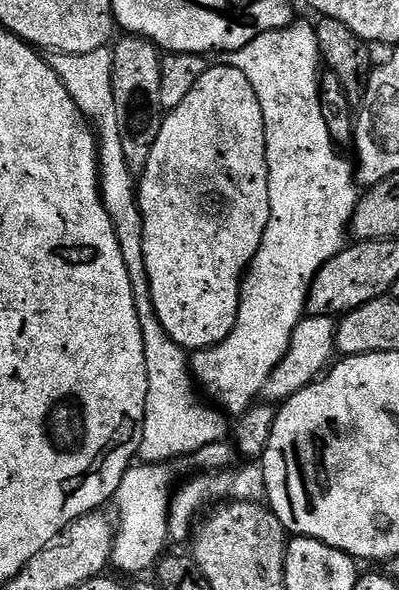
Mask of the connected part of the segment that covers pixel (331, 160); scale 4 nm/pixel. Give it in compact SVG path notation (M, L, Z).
M296 20L290 26L265 32L240 50L232 50L226 55L226 65L237 68L253 84L253 92L257 92L257 100L261 104L261 112L265 116L265 148L267 149L267 171L269 172L269 208L271 219L265 228L265 236L261 236L261 248L257 248L257 256L247 267L243 275L243 287L239 289L239 311L233 324L233 332L225 336L225 340L216 346L194 351L189 357L161 328L161 320L157 320L153 308L153 296L149 288L149 272L145 268L145 236L143 235L143 217L139 211L137 197L137 175L125 164L125 148L121 148L121 127L117 125L117 104L113 104L113 56L107 46L97 48L97 52L84 54L51 54L49 61L53 72L61 76L61 84L69 88L69 96L73 96L73 104L81 108L97 131L97 149L99 152L99 190L103 194L105 212L109 212L109 220L113 220L113 228L117 232L117 244L121 244L121 256L125 259L125 269L129 271L129 284L133 284L133 300L137 304L137 316L141 320L141 336L145 340L145 372L149 376L149 392L145 396L145 424L143 439L139 445L138 457L147 462L171 462L169 464L133 464L126 470L121 484L113 499L117 508L117 531L114 548L111 551L111 564L121 572L139 574L151 569L158 563L166 551L169 537L175 542L183 542L192 537L193 523L200 517L199 509L211 500L223 496L232 502L263 502L267 496L265 476L262 469L255 464L247 464L244 470L231 470L228 474L199 474L192 482L187 482L175 494L173 488L179 478L191 475L194 471L207 472L229 467L238 459L236 445L231 441L219 442L229 434L229 422L219 410L206 406L195 391L195 382L191 379L191 370L203 390L223 410L232 416L244 414L262 395L265 380L269 380L269 372L281 364L285 352L291 343L297 324L305 316L307 293L317 276L319 269L337 252L342 250L349 238L351 217L355 205L361 197L357 185L357 174L352 163L339 158L340 151L329 136L329 128L325 128L325 116L321 116L321 100L319 99L319 76L321 59L317 32L309 21Z

